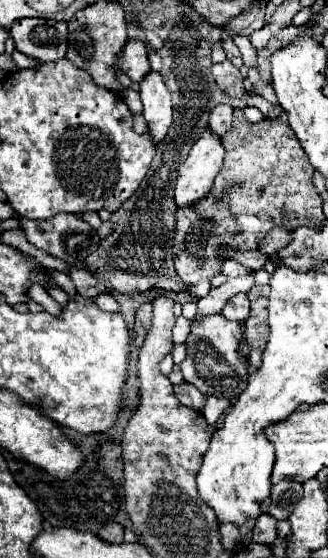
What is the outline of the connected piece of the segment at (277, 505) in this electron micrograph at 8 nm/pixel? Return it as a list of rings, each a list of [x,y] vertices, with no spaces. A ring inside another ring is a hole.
[[[283,480],[271,488],[271,506],[267,514],[275,520],[287,520],[291,512],[297,506],[297,500],[301,498],[303,484],[293,480]]]

